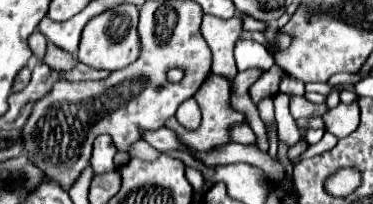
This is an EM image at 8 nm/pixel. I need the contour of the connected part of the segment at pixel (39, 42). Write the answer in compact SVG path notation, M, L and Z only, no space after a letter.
M35 30L35 32L29 36L29 48L31 48L33 56L41 62L41 60L45 58L45 52L47 52L47 38L45 38L39 30Z

